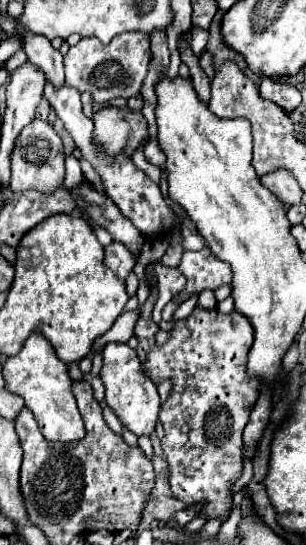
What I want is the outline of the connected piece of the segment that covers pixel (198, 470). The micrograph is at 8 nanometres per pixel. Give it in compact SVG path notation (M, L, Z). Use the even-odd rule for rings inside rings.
M194 308L186 320L176 322L170 342L150 350L148 366L144 364L144 372L148 372L154 382L162 382L166 378L174 382L172 392L160 410L160 422L166 430L166 436L162 438L162 450L170 468L172 494L188 508L204 500L200 514L206 518L220 518L220 522L230 518L232 484L242 476L242 430L248 422L260 388L256 378L246 376L246 354L252 346L252 334L254 330L250 322L238 312L220 314L214 310Z

